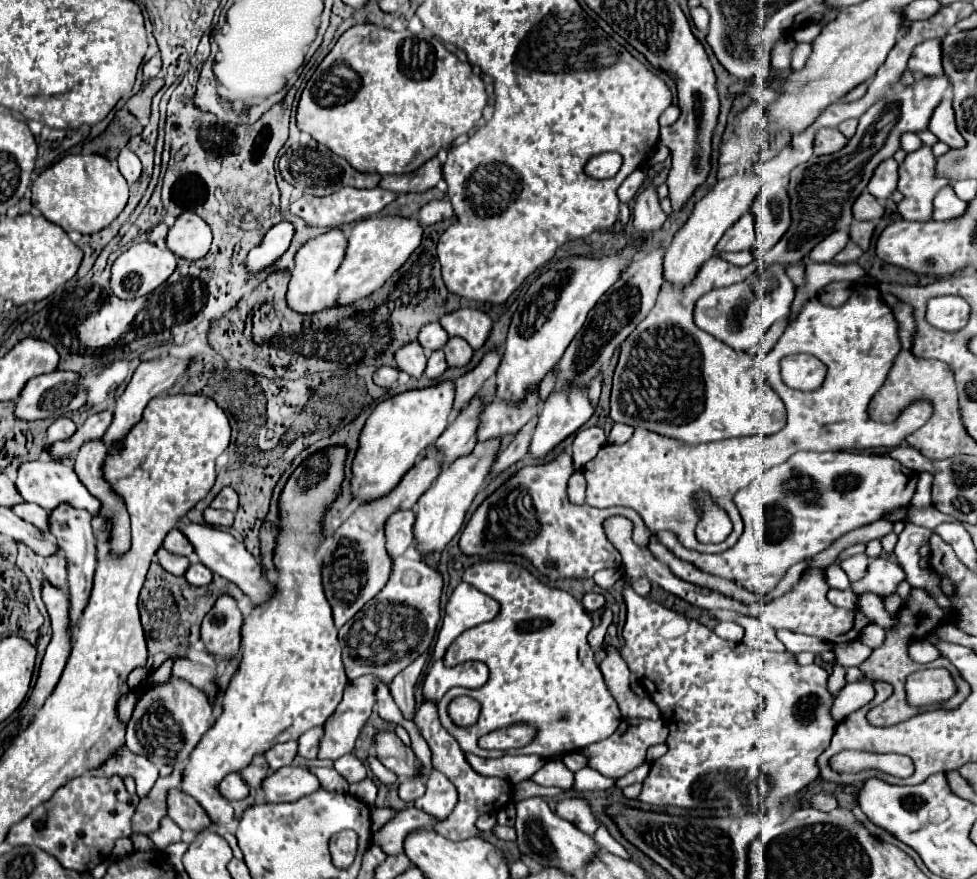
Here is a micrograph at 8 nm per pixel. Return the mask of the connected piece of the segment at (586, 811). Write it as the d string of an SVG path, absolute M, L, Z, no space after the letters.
M574 797L574 799L562 799L556 805L556 813L574 823L580 831L584 831L586 835L594 835L594 831L598 829L598 823L594 819L594 813L590 809L590 803L582 797Z

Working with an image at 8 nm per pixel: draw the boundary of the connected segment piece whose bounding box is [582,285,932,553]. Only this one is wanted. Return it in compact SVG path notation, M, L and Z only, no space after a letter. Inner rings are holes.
M858 285L854 289L852 297L846 301L846 305L840 305L840 307L828 307L818 297L810 297L804 303L798 319L790 327L786 327L780 341L774 345L772 353L778 359L782 359L784 355L790 355L790 353L810 353L810 355L818 357L828 367L828 375L826 375L826 381L820 389L816 389L812 393L804 393L804 391L794 391L794 389L780 389L780 373L766 373L768 385L780 395L780 399L786 405L786 411L788 411L788 423L782 431L778 431L770 437L738 437L738 439L714 441L714 443L694 447L694 445L682 445L674 439L656 435L656 433L646 431L646 429L636 429L628 443L624 443L624 445L604 445L598 451L596 459L592 459L584 465L582 473L588 481L586 503L590 507L598 507L598 509L616 507L616 505L632 507L642 515L644 523L648 525L648 529L652 533L666 529L666 531L672 531L674 535L678 535L678 541L686 549L694 549L694 551L700 551L700 553L722 553L738 541L738 537L742 535L742 525L744 525L740 515L738 515L738 509L732 503L734 485L746 485L750 481L750 477L756 477L758 473L764 473L770 467L784 463L796 451L862 451L880 449L880 447L882 449L894 449L910 433L920 429L932 417L932 403L928 399L922 399L919 403L910 405L892 423L878 423L878 421L872 421L868 417L866 407L868 407L870 399L874 397L874 393L886 381L886 373L890 371L890 367L892 367L892 363L894 363L894 359L901 349L902 343L898 339L898 321L894 319L892 311L888 311L888 305L882 300L881 292L876 285ZM698 491L708 493L728 513L734 529L724 543L702 545L702 543L696 541L694 527L700 521L700 509L696 509L694 495Z

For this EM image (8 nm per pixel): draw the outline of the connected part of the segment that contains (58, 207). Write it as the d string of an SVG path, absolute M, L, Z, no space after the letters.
M66 155L46 167L32 183L32 205L66 233L98 233L108 227L128 203L128 185L116 165L102 155Z

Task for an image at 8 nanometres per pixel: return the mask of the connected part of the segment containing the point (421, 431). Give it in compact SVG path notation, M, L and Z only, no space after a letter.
M450 381L426 389L412 389L376 405L358 437L358 449L352 459L352 499L370 503L388 495L400 479L412 469L416 457L432 445L448 425L454 403L454 385Z

